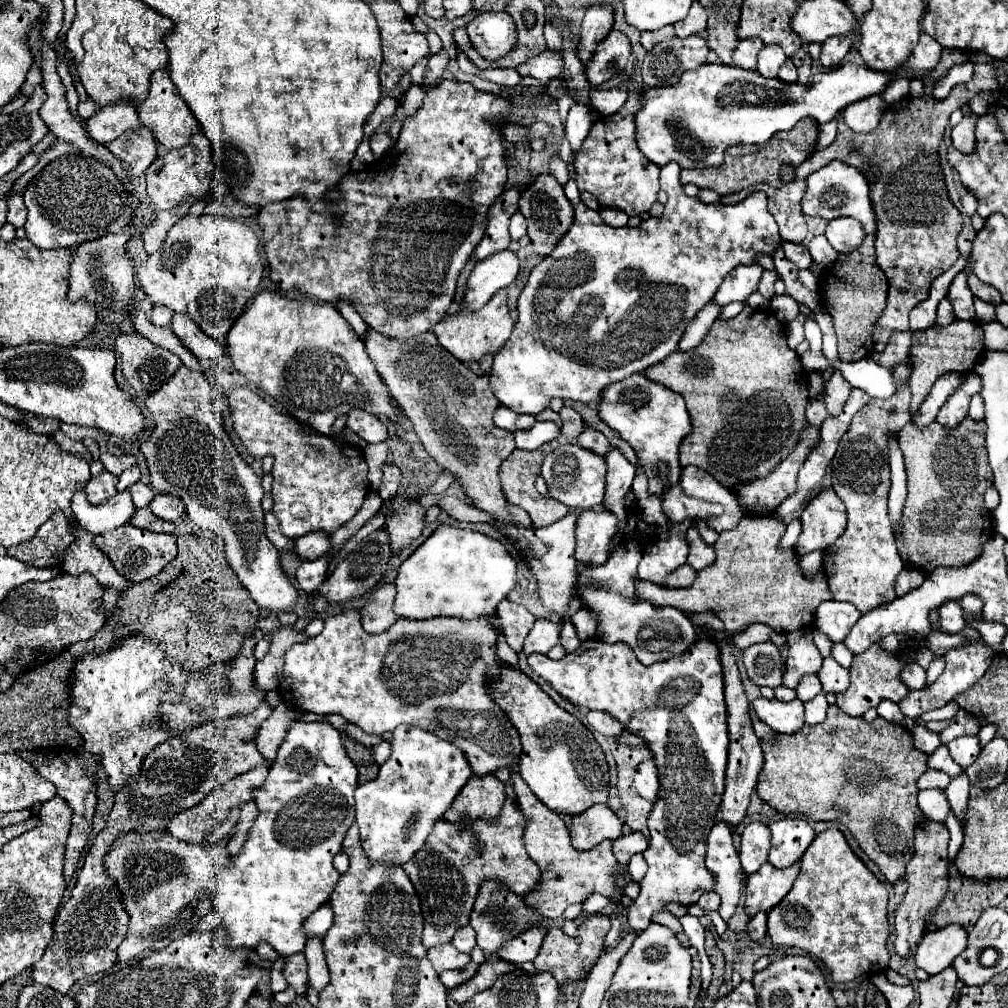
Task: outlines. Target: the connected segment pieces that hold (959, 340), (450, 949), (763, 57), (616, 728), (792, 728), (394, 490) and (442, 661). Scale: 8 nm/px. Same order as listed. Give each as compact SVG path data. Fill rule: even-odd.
M956 319L948 326L936 324L928 330L916 330L912 334L914 334L914 342L912 342L912 350L910 350L912 376L908 380L908 386L912 392L910 414L916 414L938 376L948 374L948 372L968 374L974 368L980 354L984 352L984 332L982 332L982 326L975 320Z
M442 944L442 946L428 948L428 958L434 964L436 972L460 970L460 968L464 968L470 962L470 954L458 952L454 948L454 944Z
M764 46L758 54L758 72L766 78L776 78L780 66L786 62L786 54L778 46Z
M590 710L586 714L586 718L588 718L588 724L604 736L620 736L622 734L622 724L618 724L618 720L614 720L614 716L610 716L606 712Z
M760 696L752 700L752 706L756 716L780 734L796 734L804 726L804 704L800 700L778 702Z
M382 468L382 482L378 488L378 494L382 496L382 500L390 500L398 494L400 490L400 470L398 468Z
M346 610L344 614L338 616L330 616L324 620L324 630L310 638L306 644L294 644L286 656L284 656L284 672L282 672L282 686L280 696L294 708L304 710L304 712L314 712L314 714L340 714L344 716L350 724L362 728L366 734L376 734L382 736L384 732L392 732L398 724L412 724L418 726L422 730L428 730L432 734L436 734L442 740L450 740L452 744L458 744L458 748L462 748L472 772L476 776L486 776L492 774L498 768L506 768L514 762L520 760L520 736L518 730L514 728L514 724L510 722L508 714L494 702L492 694L490 694L490 686L498 680L498 672L500 672L500 660L496 658L496 636L498 632L494 630L494 626L488 620L460 620L460 618L430 618L430 620L396 620L396 624L382 634L368 634L364 632L362 624L360 624L360 614L358 610Z

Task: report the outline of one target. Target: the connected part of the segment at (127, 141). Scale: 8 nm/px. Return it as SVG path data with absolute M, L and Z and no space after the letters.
M142 126L140 130L130 130L128 134L122 134L114 142L110 142L108 148L122 162L130 164L130 170L128 170L130 178L142 176L144 170L156 158L156 138L146 126Z

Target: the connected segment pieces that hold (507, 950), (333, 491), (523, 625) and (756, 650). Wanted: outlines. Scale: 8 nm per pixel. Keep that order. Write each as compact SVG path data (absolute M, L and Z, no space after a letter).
M544 924L530 926L530 930L522 932L522 936L516 936L514 940L506 940L502 948L498 948L498 958L512 962L512 964L522 964L528 960L534 960L538 956L538 950L542 946L542 940L546 936L548 928Z
M234 386L234 390L226 394L226 400L232 408L234 430L248 452L256 458L274 456L276 460L272 466L272 512L278 518L284 536L300 538L310 532L332 534L354 518L370 490L366 478L368 466L360 450L330 436L300 434L294 418L276 412L246 386Z
M502 600L498 604L498 618L502 622L506 642L517 653L521 652L525 637L534 626L536 618L524 606L510 600Z
M770 640L752 644L750 648L746 648L744 666L750 680L758 686L782 684L782 656L780 656L780 650Z

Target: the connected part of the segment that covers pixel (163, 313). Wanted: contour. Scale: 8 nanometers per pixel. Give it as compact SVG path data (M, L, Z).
M154 306L152 308L152 316L150 316L150 322L154 326L164 326L164 328L170 328L170 320L172 320L174 312L170 308L164 308L164 306Z

